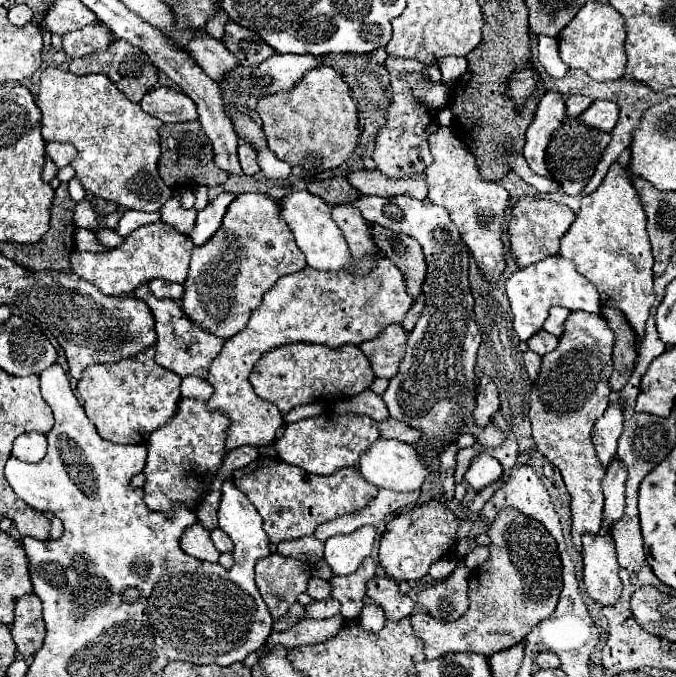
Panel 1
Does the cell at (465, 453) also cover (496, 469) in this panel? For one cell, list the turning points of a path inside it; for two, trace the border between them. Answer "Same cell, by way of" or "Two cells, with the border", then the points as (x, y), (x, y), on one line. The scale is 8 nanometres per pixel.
Two cells, with the border (464, 483), (465, 473), (467, 473), (470, 464), (472, 464), (472, 462), (474, 461), (474, 458), (476, 458), (476, 456), (479, 454), (480, 449)

